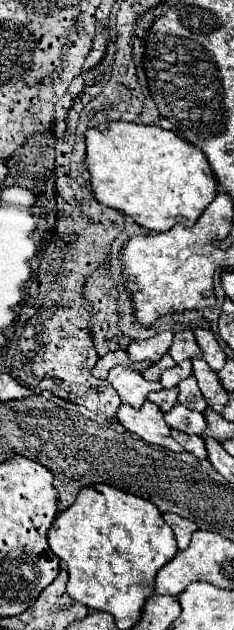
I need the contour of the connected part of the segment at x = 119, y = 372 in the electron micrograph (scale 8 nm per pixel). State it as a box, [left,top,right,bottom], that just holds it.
[108,365,162,407]

